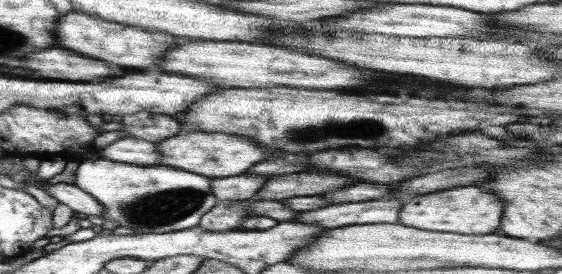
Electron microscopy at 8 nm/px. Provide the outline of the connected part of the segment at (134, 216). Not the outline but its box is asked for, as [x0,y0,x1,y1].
[73,159,217,234]

